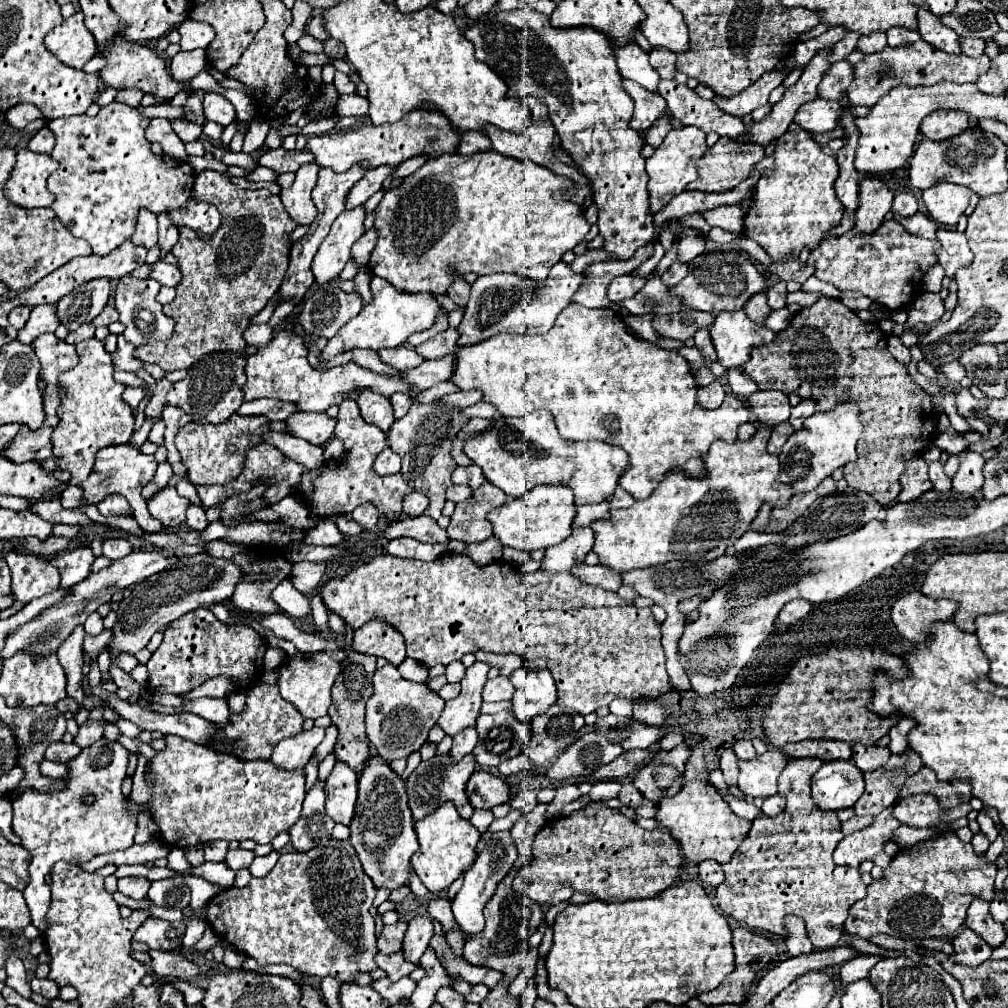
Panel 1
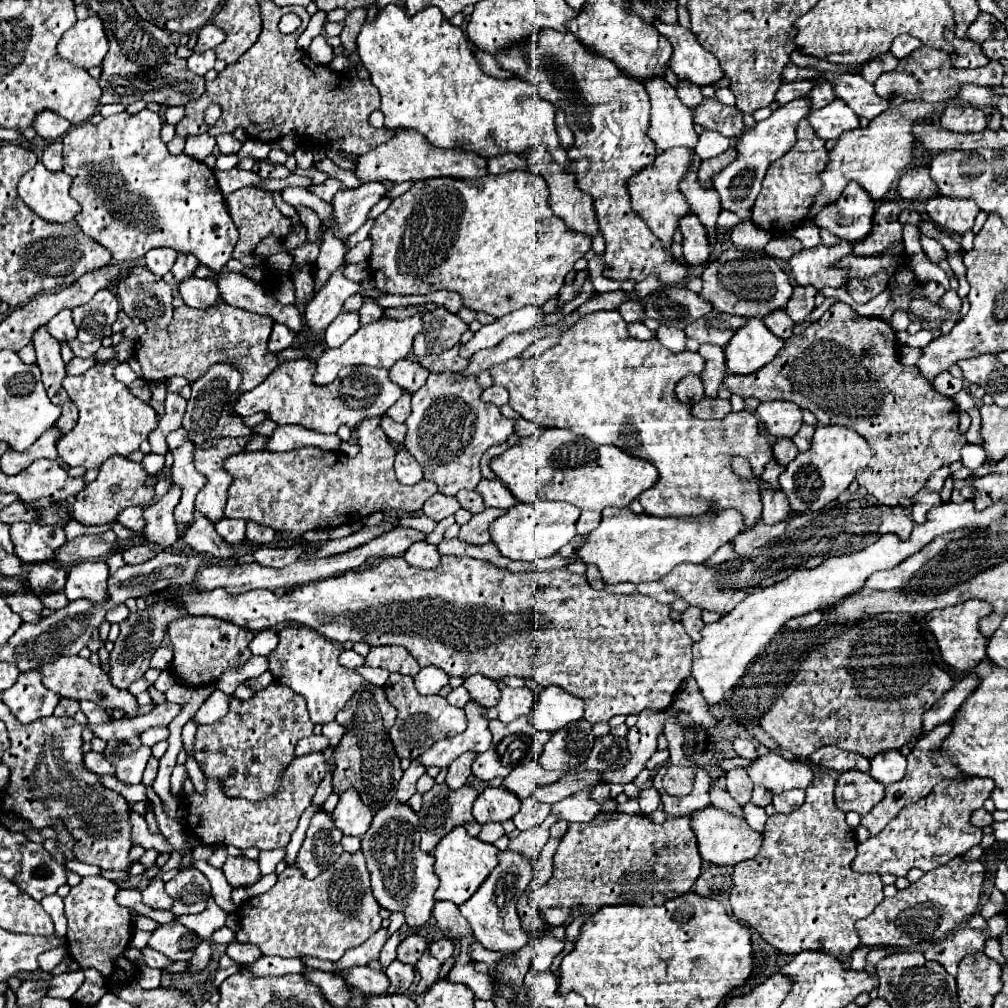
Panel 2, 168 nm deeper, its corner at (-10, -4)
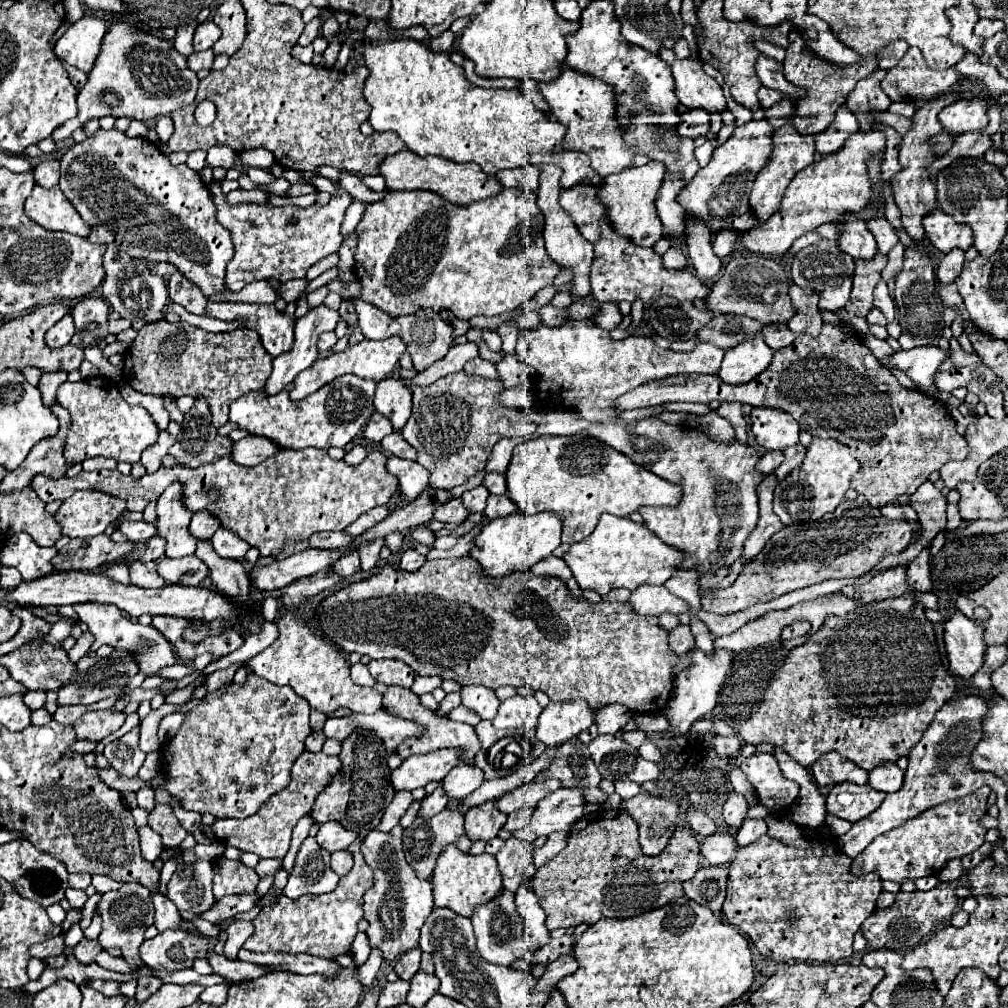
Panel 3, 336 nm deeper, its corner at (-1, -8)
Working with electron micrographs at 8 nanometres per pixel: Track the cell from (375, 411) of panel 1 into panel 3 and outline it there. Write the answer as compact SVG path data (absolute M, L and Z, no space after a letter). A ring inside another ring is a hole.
M393 431L391 435L387 435L383 441L381 441L381 447L385 453L389 455L397 455L401 459L415 459L415 449L401 437L401 433Z

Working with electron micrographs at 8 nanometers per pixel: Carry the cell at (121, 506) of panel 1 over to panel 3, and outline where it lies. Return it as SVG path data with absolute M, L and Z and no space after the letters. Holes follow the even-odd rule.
M123 521L119 525L119 531L133 543L143 543L149 537L153 537L157 533L157 527L153 523L145 523L145 521Z

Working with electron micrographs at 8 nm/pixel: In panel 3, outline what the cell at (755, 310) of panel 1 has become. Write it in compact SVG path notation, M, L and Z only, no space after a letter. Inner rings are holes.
M771 323L771 325L765 325L763 327L763 339L765 343L771 347L771 349L781 349L781 347L787 347L793 339L795 339L795 333L789 331L789 327L785 323Z

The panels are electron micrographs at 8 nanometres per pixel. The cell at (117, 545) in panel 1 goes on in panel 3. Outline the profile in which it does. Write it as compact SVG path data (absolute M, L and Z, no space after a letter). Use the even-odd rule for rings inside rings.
M129 561L129 575L131 575L131 583L137 587L151 587L151 589L159 589L165 585L165 581L159 577L155 563L143 563L143 561Z

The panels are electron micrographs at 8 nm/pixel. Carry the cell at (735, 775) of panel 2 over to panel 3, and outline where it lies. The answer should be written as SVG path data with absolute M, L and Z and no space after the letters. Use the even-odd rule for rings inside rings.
M729 793L727 801L723 803L723 819L731 829L739 829L745 815L747 815L749 803L741 793Z

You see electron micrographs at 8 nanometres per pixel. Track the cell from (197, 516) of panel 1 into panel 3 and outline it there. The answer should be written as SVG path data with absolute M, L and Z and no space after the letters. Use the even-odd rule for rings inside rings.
M219 527L211 539L213 549L221 555L221 557L229 557L229 559L243 559L249 543L243 543L243 539L239 539L239 535L235 535L233 531L227 531L225 527Z

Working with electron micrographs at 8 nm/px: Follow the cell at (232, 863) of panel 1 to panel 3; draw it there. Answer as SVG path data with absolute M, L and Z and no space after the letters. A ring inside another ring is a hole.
M221 857L213 867L215 867L213 877L215 899L221 899L231 893L251 893L259 883L259 875L255 873L255 869L243 865L241 861Z

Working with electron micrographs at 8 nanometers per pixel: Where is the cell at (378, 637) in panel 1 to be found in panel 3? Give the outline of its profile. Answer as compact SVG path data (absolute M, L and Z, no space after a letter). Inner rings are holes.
M373 659L369 663L369 673L373 675L375 681L385 683L385 685L401 685L401 687L411 687L415 673L413 669L397 659Z

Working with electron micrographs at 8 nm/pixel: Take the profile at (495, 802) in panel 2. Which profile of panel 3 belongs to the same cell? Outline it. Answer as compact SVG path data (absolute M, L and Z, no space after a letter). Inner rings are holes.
M489 801L465 813L465 831L471 841L477 841L477 839L487 841L499 833L505 821L507 821L507 815L495 809L495 801Z

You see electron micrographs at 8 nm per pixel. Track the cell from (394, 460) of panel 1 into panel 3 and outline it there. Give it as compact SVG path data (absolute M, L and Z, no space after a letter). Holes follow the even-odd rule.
M389 457L387 459L387 471L399 479L403 495L407 495L411 501L427 487L429 483L429 471L423 469L417 461Z

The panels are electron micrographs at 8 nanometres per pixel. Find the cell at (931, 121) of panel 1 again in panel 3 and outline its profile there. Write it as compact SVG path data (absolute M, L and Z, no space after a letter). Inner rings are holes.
M959 99L949 103L939 113L941 127L951 135L977 131L987 127L987 101L983 99Z

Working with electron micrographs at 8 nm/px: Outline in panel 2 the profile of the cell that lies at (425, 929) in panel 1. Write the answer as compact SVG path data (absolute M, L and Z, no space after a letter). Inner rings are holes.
M428 951L422 955L422 959L420 959L420 963L416 965L416 969L420 971L420 983L416 985L416 991L414 991L414 995L418 997L418 995L424 995L424 993L428 993L430 991L430 987L434 985L434 983L438 983L440 981L440 967L442 967L442 963L438 961L438 959L434 959Z

